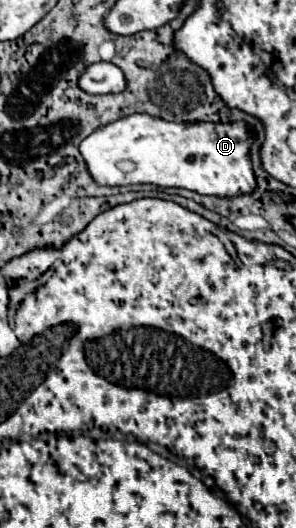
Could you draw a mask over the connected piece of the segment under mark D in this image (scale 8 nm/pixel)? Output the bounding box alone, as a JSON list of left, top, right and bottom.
[80,114,254,196]

